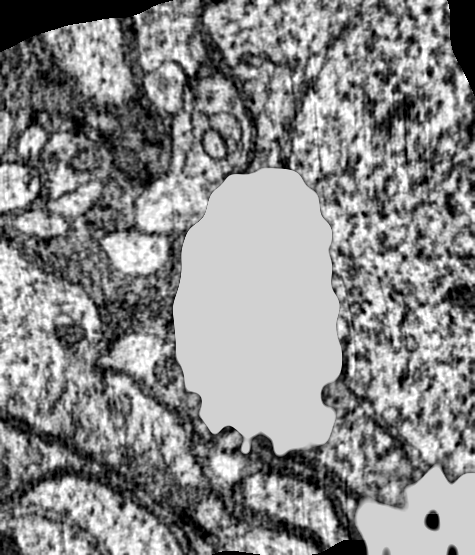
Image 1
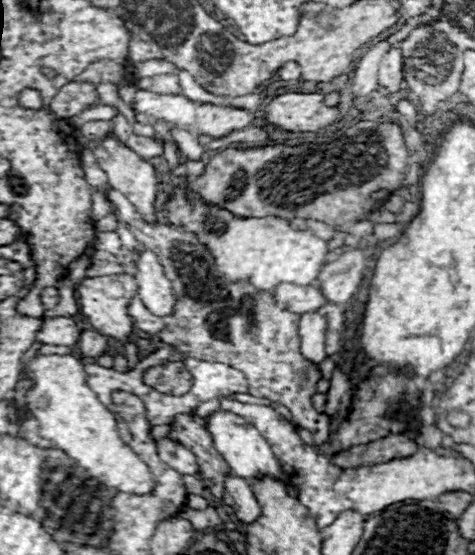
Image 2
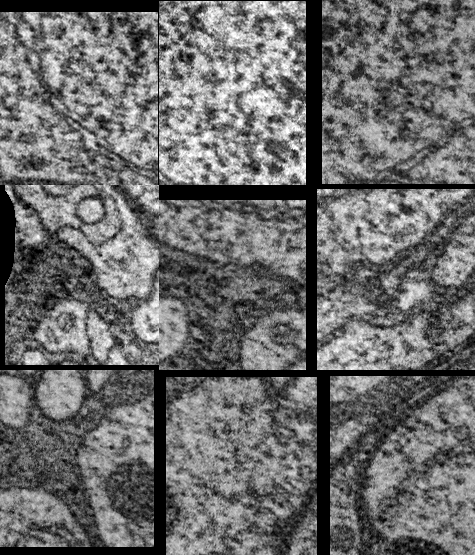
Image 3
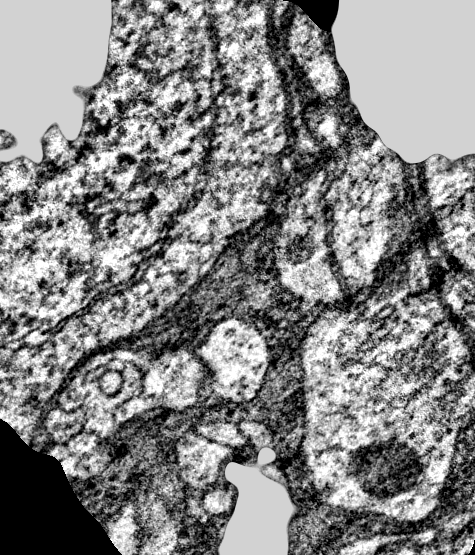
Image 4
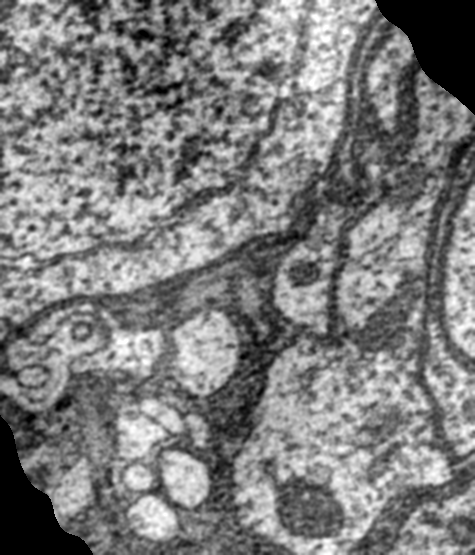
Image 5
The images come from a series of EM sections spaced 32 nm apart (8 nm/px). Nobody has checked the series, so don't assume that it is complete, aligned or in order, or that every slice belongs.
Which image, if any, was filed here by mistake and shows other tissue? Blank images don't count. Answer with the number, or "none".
2

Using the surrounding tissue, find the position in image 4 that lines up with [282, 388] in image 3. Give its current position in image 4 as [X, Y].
[346, 294]

